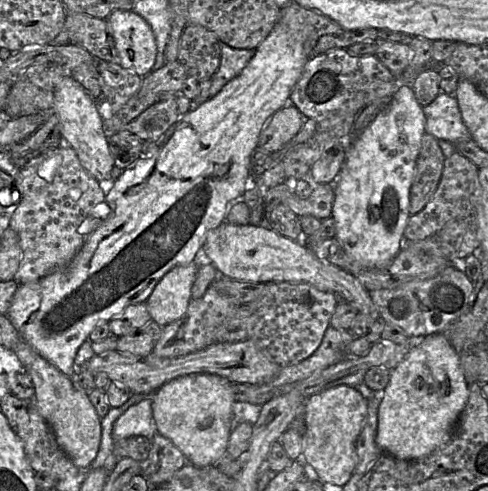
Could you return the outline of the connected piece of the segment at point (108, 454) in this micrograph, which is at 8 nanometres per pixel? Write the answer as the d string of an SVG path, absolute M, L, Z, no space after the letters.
M131 394L126 403L119 407L111 407L108 413L101 418L101 441L99 450L89 469L104 468L109 472L114 469L117 464L117 458L113 453L113 425L121 414L145 397L151 396Z

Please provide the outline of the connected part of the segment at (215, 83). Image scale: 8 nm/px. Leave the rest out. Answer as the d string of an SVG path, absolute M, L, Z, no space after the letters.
M221 42L221 61L216 73L212 76L210 98L217 95L233 78L238 76L254 56L253 49L237 49Z

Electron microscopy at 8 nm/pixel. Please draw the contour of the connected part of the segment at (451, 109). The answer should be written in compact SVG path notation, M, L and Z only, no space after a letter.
M441 91L430 104L423 107L423 110L426 133L451 143L472 139L454 95Z

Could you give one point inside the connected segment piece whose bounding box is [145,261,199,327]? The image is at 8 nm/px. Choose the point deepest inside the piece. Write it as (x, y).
(169, 300)

